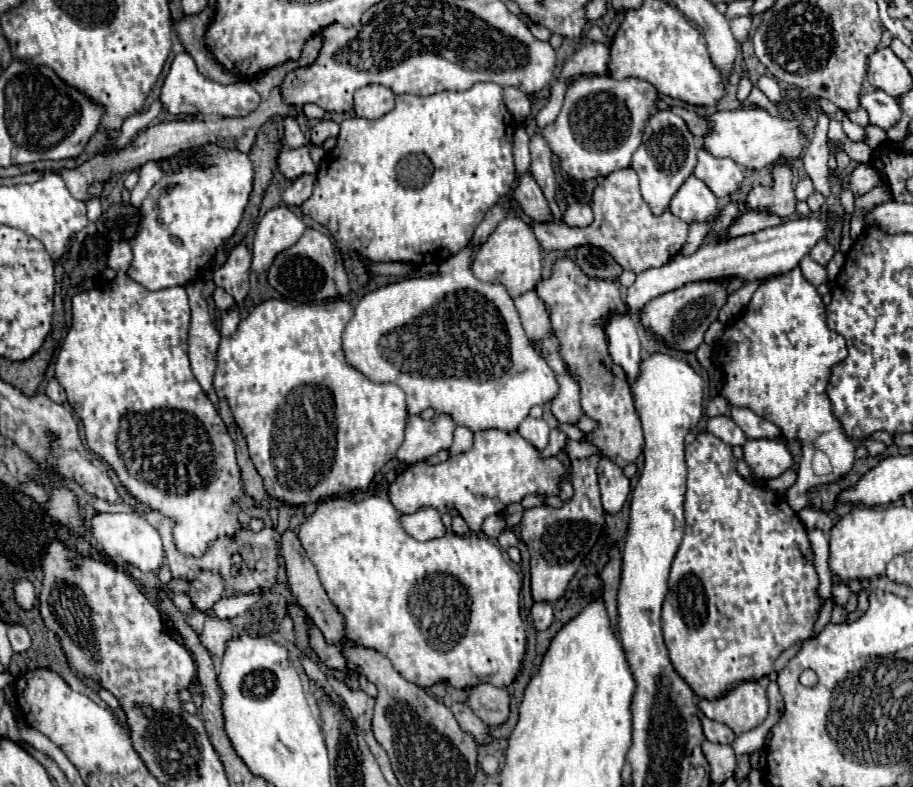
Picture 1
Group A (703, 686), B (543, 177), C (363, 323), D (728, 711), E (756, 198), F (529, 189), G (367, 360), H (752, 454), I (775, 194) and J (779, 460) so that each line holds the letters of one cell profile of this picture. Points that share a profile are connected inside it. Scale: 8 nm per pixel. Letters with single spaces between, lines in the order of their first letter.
A
B
C G
D
E I
F
H J

